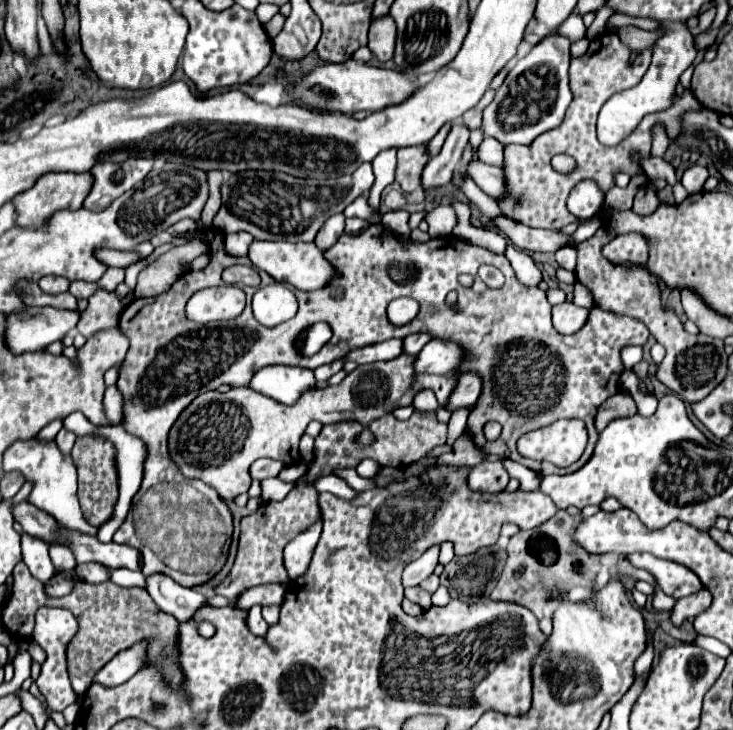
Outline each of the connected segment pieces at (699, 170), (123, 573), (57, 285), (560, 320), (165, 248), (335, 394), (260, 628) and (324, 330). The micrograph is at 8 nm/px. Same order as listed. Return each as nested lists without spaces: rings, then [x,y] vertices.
[[[693,164],[691,168],[685,170],[685,174],[683,174],[683,178],[681,178],[681,184],[685,186],[685,190],[687,190],[689,194],[695,194],[695,192],[701,192],[701,190],[703,190],[703,184],[705,184],[707,178],[709,178],[707,168],[703,168],[703,166],[699,166],[699,164]]]
[[[107,568],[109,572],[109,580],[119,584],[119,586],[145,586],[145,576],[143,572],[133,572],[127,568]]]
[[[43,276],[39,280],[39,288],[45,294],[61,294],[69,288],[69,280],[63,278],[63,276]]]
[[[573,302],[553,306],[553,326],[561,334],[575,334],[587,324],[587,308],[579,308]]]
[[[172,244],[161,245],[157,248],[155,248],[153,253],[151,255],[149,255],[148,257],[136,262],[135,264],[132,264],[126,268],[124,282],[130,288],[130,292],[127,294],[127,297],[129,299],[134,299],[134,290],[136,287],[137,278],[138,278],[139,273],[149,264],[153,263],[161,254],[168,252],[172,247],[173,247]]]
[[[401,354],[391,362],[357,366],[339,386],[307,390],[293,406],[285,406],[251,390],[249,386],[231,388],[227,394],[219,390],[203,392],[195,398],[195,402],[191,402],[191,406],[187,406],[187,410],[183,410],[183,414],[179,414],[171,426],[169,454],[185,478],[197,478],[211,486],[223,500],[233,500],[235,496],[249,490],[249,466],[257,458],[267,456],[283,460],[287,466],[299,460],[299,438],[311,420],[319,420],[323,424],[357,420],[363,426],[369,426],[385,412],[393,412],[401,406],[411,406],[419,388],[435,390],[439,404],[445,406],[457,380],[431,374],[417,376],[413,372],[413,360],[415,356]]]
[[[255,604],[251,610],[249,610],[249,626],[253,630],[253,634],[257,636],[265,636],[268,625],[262,617],[262,607],[259,604]]]
[[[315,324],[315,326],[311,326],[311,328],[307,330],[307,340],[305,340],[305,348],[303,348],[305,354],[309,356],[307,346],[319,350],[319,348],[329,340],[329,336],[331,336],[331,328],[329,328],[327,324]]]

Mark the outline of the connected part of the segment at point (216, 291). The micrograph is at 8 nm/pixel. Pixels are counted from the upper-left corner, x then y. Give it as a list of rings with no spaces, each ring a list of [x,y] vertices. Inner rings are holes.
[[[227,284],[195,292],[185,306],[187,318],[199,324],[235,320],[243,310],[245,310],[243,290]]]

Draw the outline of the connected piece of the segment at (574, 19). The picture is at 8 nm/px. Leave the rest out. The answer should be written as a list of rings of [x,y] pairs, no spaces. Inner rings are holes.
[[[571,14],[559,28],[555,28],[553,32],[549,32],[547,36],[551,34],[559,34],[559,36],[565,36],[569,38],[571,42],[577,42],[577,40],[583,40],[587,36],[587,26],[583,24],[583,18],[579,14]]]

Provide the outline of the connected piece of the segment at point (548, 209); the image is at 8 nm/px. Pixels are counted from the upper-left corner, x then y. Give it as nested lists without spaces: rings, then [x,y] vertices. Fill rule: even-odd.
[[[605,32],[605,34],[597,36],[595,40],[591,40],[585,56],[571,60],[569,76],[571,76],[573,102],[567,110],[563,124],[557,126],[555,130],[549,130],[547,134],[541,134],[529,146],[511,144],[505,148],[505,158],[503,158],[501,168],[503,168],[503,174],[507,178],[509,188],[507,188],[507,198],[501,198],[497,204],[507,216],[511,216],[513,220],[519,220],[527,226],[547,228],[547,230],[549,228],[563,228],[567,224],[579,226],[579,224],[589,222],[589,220],[581,220],[581,218],[573,216],[567,210],[567,198],[569,198],[571,188],[575,184],[579,184],[581,180],[593,180],[593,182],[597,182],[599,190],[603,194],[607,194],[615,186],[615,176],[619,172],[625,172],[629,176],[645,174],[645,170],[641,168],[641,164],[637,160],[633,160],[633,156],[651,158],[651,128],[653,128],[653,124],[663,122],[667,126],[669,138],[673,138],[673,134],[677,130],[679,114],[683,110],[699,106],[693,93],[690,90],[685,90],[683,96],[675,96],[675,102],[667,110],[661,110],[659,114],[647,114],[641,120],[641,124],[637,126],[637,130],[629,138],[625,138],[619,146],[613,146],[613,148],[601,146],[599,140],[595,138],[595,122],[597,122],[597,114],[599,114],[601,106],[615,92],[637,86],[641,82],[643,74],[647,72],[649,62],[651,62],[651,48],[641,52],[633,62],[629,62],[629,54],[631,54],[631,50],[619,42],[617,34]],[[555,154],[573,156],[577,160],[577,170],[569,176],[559,176],[551,166],[551,158]],[[515,196],[523,198],[523,206],[517,206],[517,208],[513,206]]]

